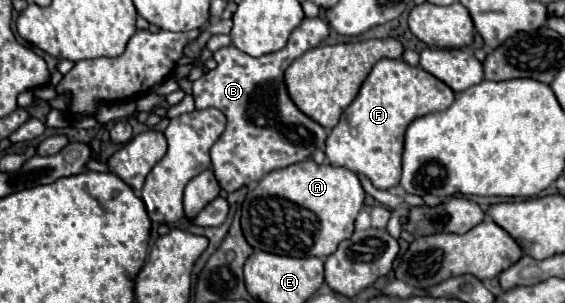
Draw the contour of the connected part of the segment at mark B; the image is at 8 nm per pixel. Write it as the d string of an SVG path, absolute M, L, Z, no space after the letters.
M323 16L305 18L291 32L283 50L261 58L245 56L231 44L213 54L217 60L215 70L209 70L193 82L195 108L217 108L227 116L225 132L211 148L213 172L223 190L235 192L243 186L257 184L265 174L303 162L315 150L325 148L327 130L295 106L285 86L285 70L295 58L321 44L329 36L329 30Z

